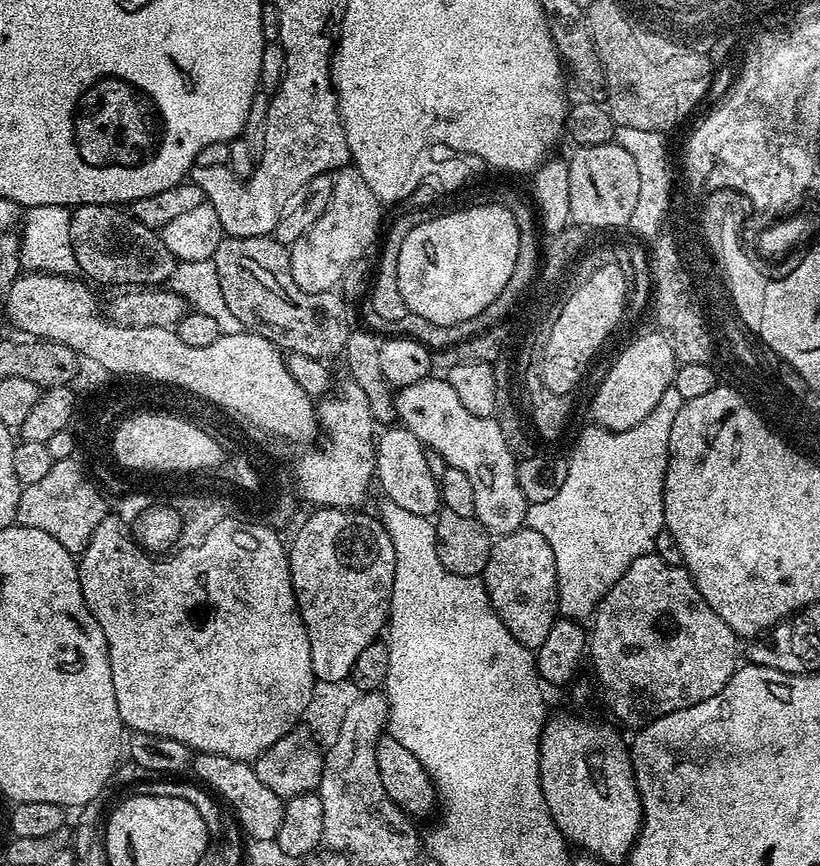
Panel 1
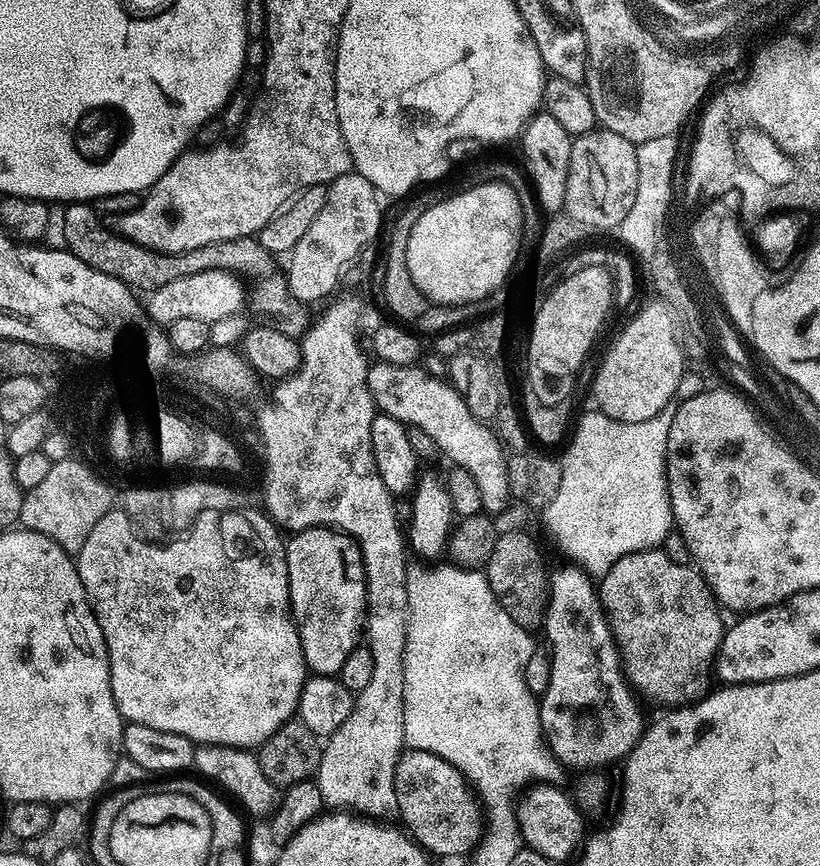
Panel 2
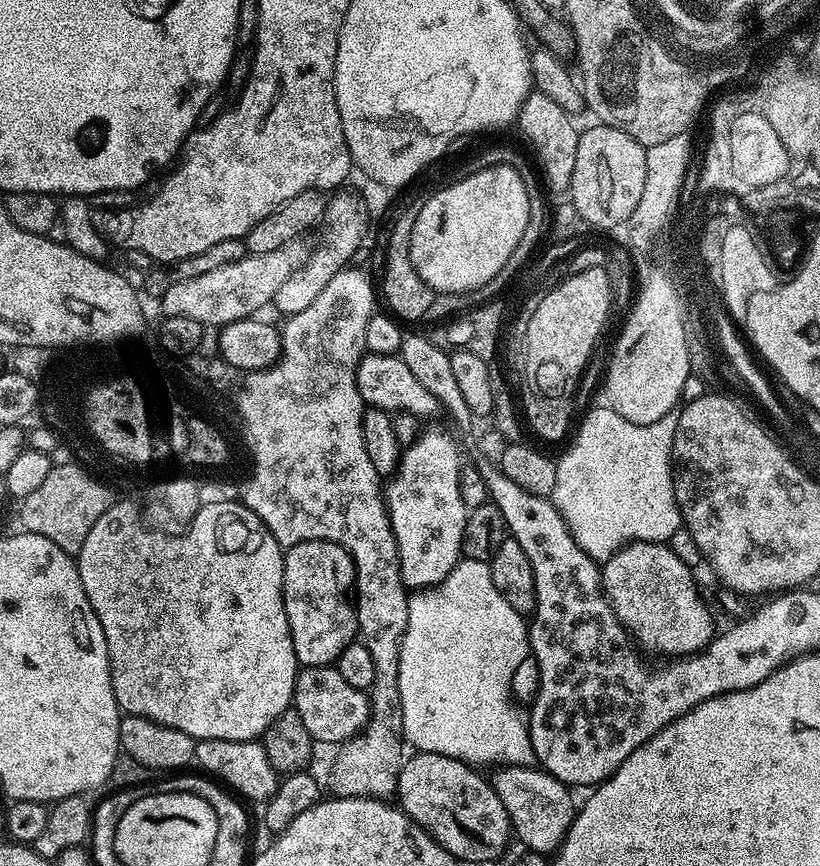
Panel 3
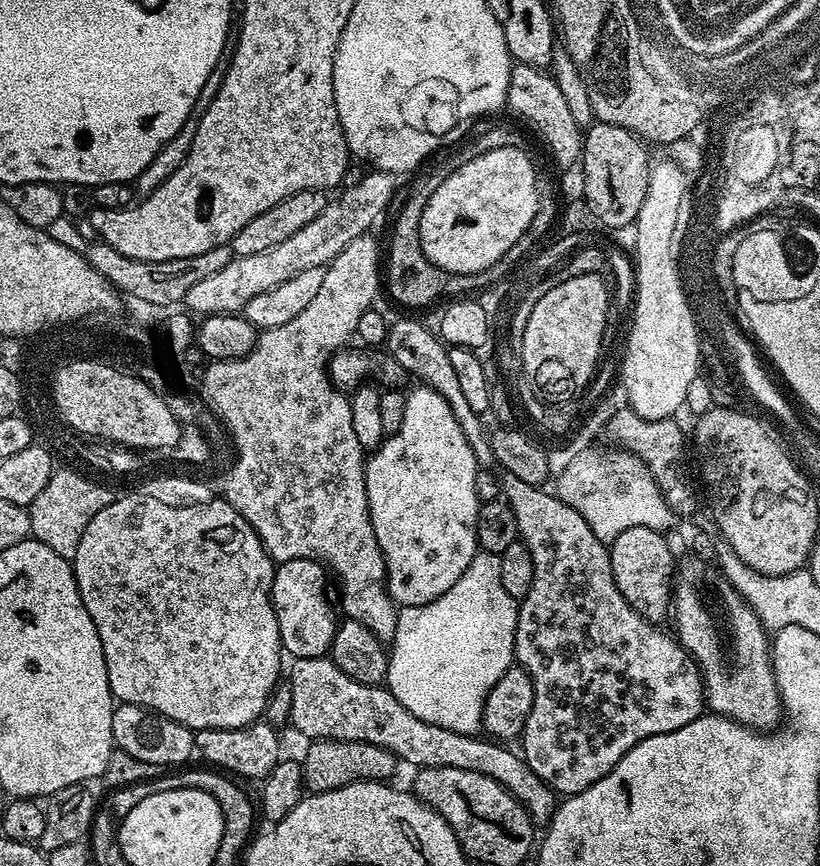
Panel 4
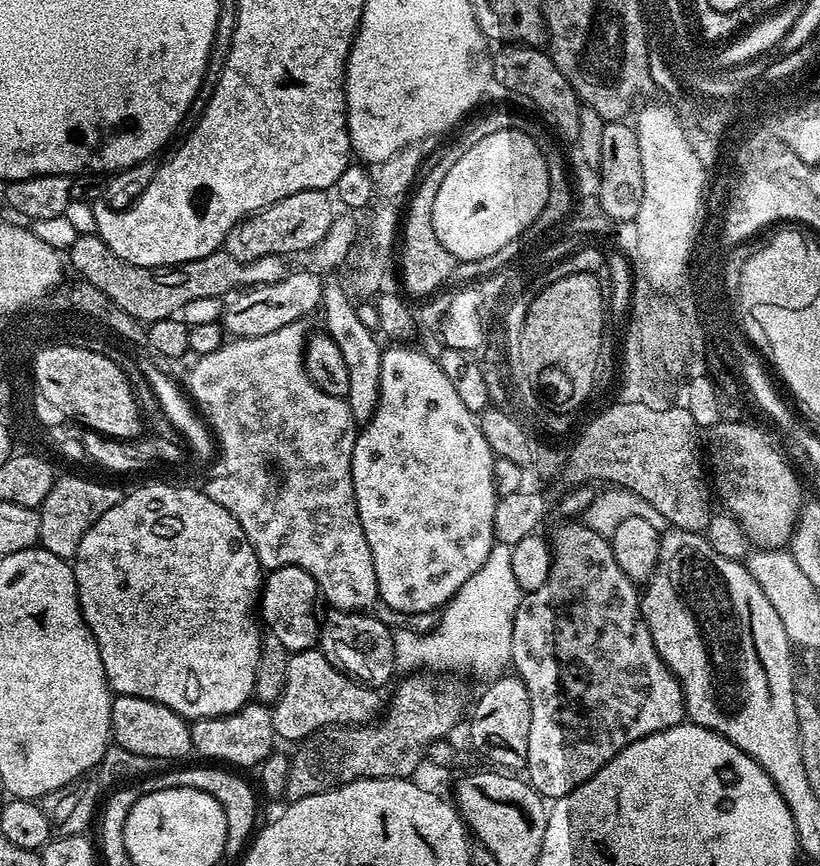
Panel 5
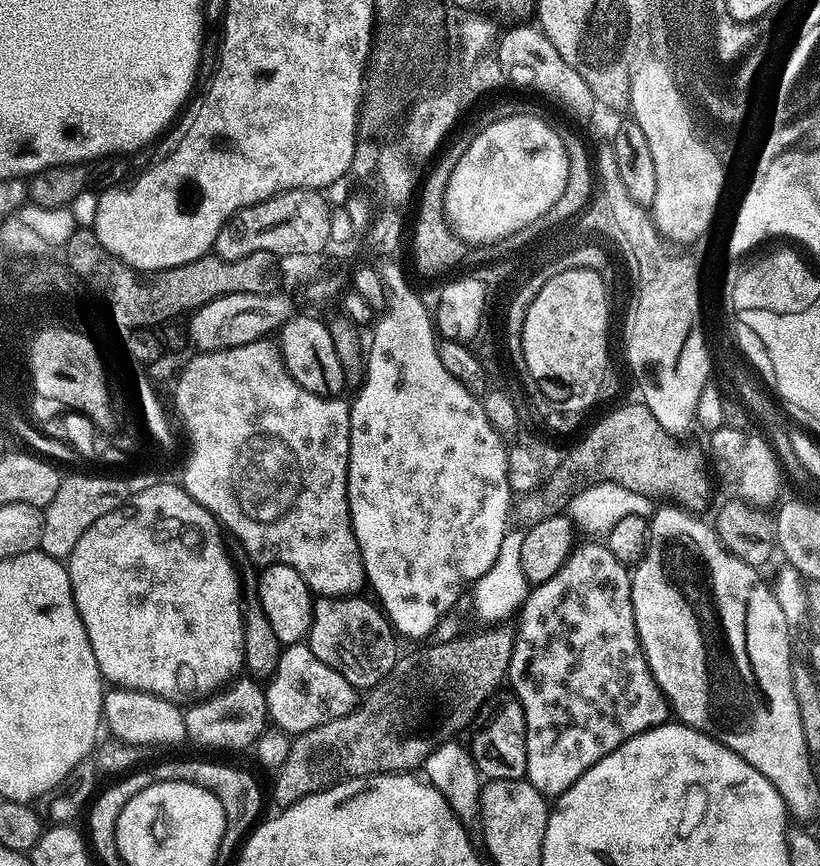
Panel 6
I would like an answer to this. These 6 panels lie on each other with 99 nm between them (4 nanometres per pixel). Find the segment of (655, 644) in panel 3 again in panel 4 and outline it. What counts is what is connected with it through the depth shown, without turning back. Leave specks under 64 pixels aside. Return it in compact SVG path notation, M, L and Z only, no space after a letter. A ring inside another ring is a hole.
M646 526L622 530L622 534L610 542L610 555L612 577L628 605L653 622L660 622L667 612L669 615L674 587L674 557L666 546L664 533L655 532Z

